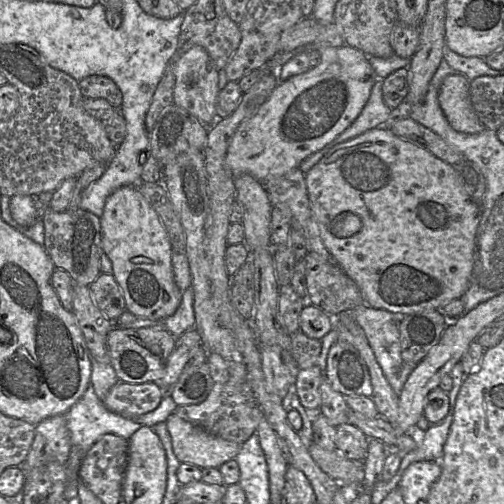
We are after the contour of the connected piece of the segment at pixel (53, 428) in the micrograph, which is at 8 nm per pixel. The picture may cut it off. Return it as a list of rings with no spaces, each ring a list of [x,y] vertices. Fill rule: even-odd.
[[[65,414],[52,416],[41,421],[40,423],[36,425],[36,433],[35,433],[35,437],[32,443],[31,449],[29,451],[29,454],[26,460],[21,465],[23,471],[25,472],[25,478],[26,478],[26,473],[28,473],[29,471],[33,469],[39,468],[49,462],[59,462],[61,464],[65,464],[65,462],[67,461],[69,457],[71,448],[72,448],[72,443],[70,439],[70,433],[66,424]]]

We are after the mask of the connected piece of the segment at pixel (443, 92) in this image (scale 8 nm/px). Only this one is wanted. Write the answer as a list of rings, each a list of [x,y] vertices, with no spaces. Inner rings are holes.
[[[450,74],[440,86],[438,100],[454,130],[465,134],[478,134],[485,127],[473,109],[469,87],[470,81],[463,74]]]

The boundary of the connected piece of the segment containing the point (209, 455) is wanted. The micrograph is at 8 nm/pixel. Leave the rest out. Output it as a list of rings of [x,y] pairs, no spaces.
[[[176,413],[167,418],[166,425],[178,460],[200,468],[219,468],[235,459],[242,445],[213,435]]]

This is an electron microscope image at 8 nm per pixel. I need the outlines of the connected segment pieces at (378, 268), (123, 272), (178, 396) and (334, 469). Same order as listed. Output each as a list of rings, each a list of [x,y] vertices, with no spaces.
[[[380,126],[335,145],[305,173],[305,182],[311,212],[325,247],[343,271],[357,284],[368,306],[409,315],[441,309],[449,302],[460,299],[467,291],[475,262],[475,238],[483,208],[482,204],[476,203],[465,191],[452,165],[426,149],[394,135],[387,126]]]
[[[123,186],[106,200],[100,217],[102,249],[113,266],[126,309],[152,320],[164,320],[178,309],[183,292],[174,280],[172,245],[158,214],[134,186]]]
[[[207,362],[198,366],[185,366],[171,396],[178,406],[199,404],[208,397],[214,384]]]
[[[312,442],[308,451],[319,467],[341,485],[362,483],[364,462],[349,460],[338,450],[326,450]]]

